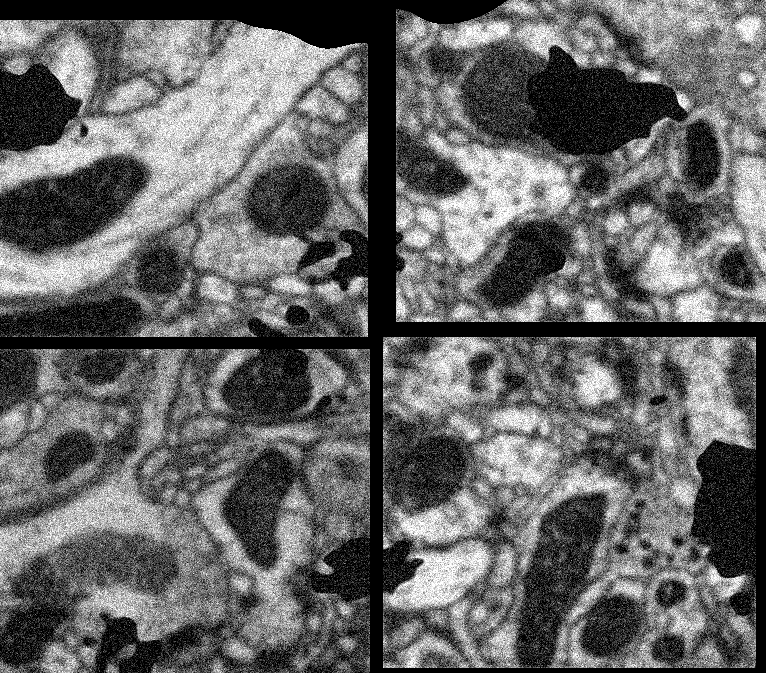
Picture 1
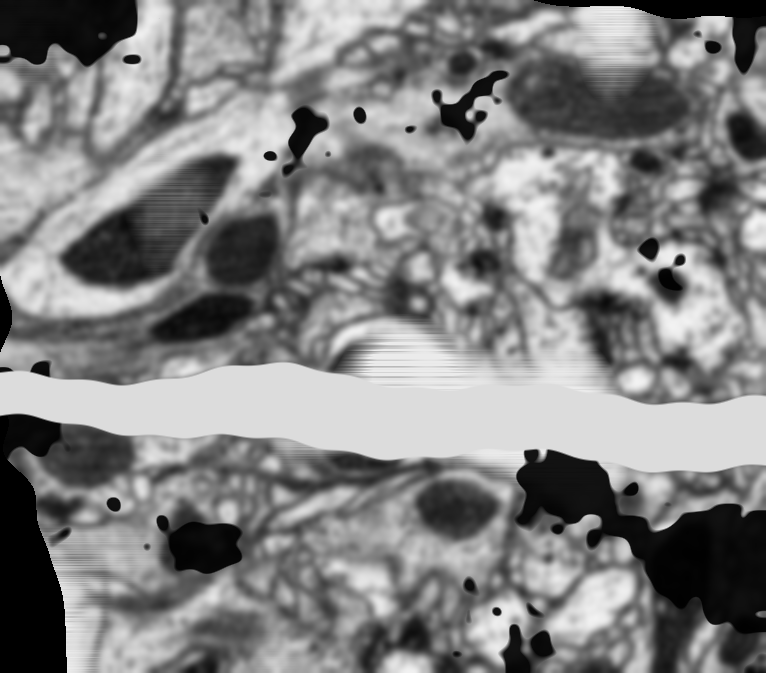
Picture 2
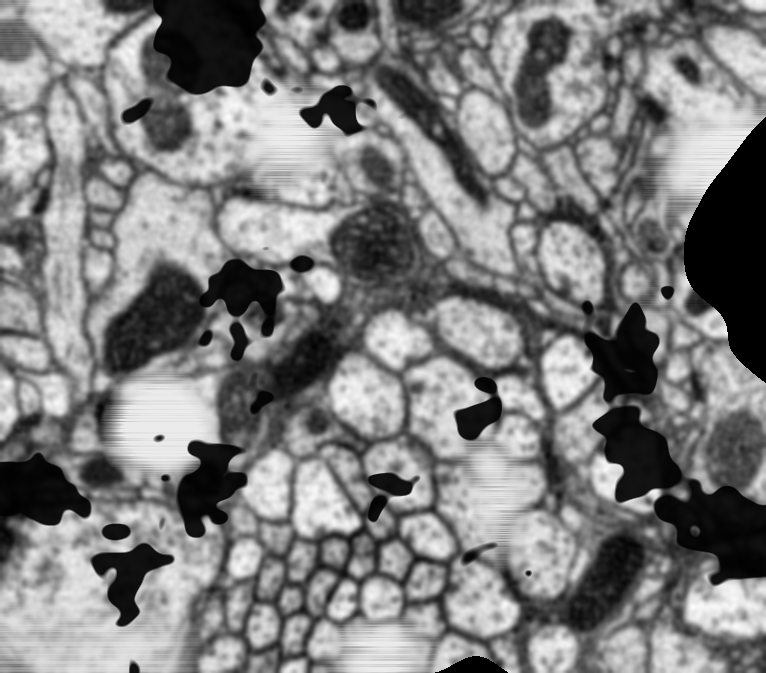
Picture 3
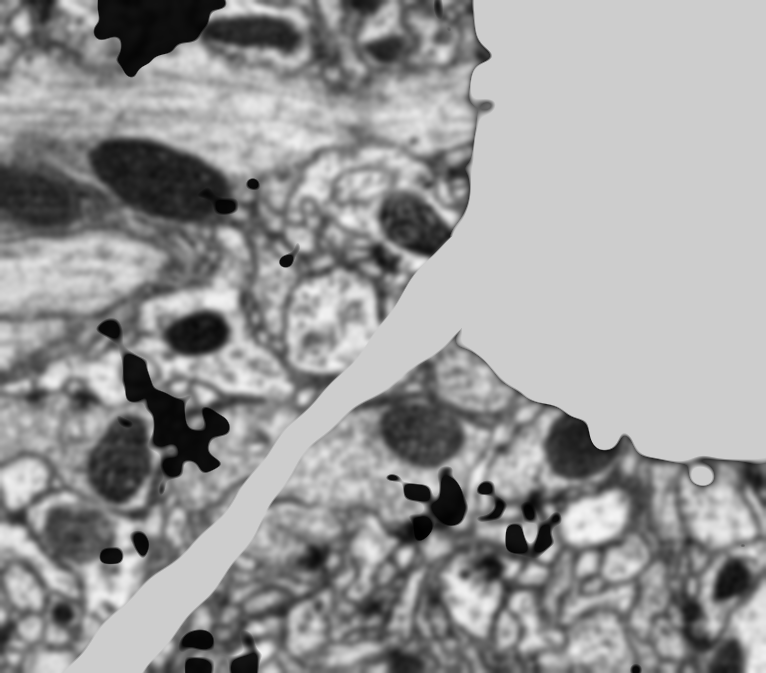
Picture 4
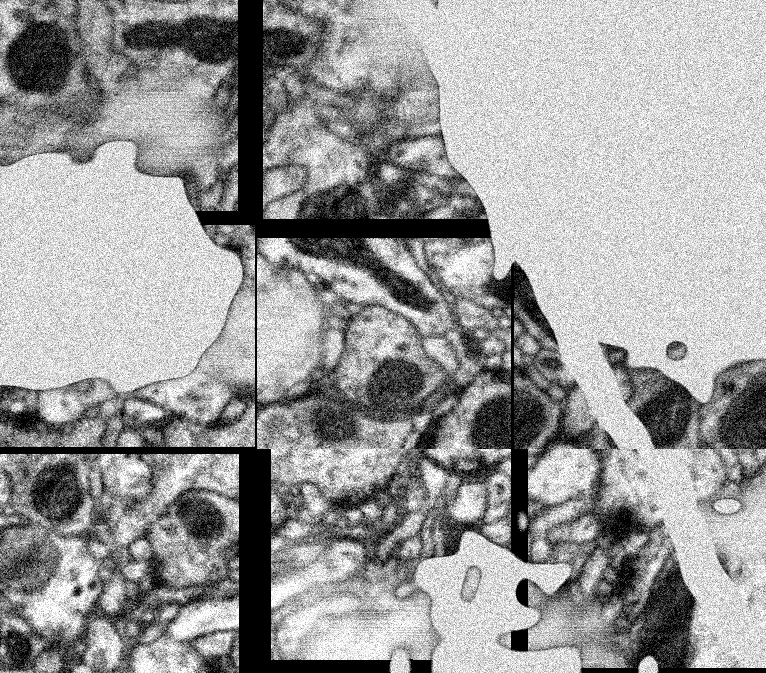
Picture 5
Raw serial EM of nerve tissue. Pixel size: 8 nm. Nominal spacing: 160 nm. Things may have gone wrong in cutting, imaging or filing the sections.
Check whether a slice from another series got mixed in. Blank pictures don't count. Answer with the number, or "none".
3

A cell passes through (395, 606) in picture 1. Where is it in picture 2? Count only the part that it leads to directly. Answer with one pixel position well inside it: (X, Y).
(594, 606)

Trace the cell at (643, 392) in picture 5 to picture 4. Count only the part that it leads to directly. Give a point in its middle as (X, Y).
(712, 511)

